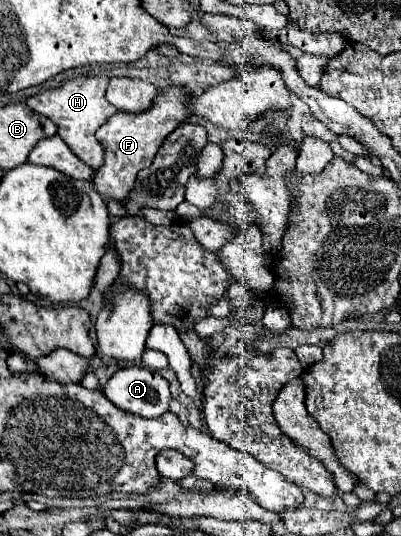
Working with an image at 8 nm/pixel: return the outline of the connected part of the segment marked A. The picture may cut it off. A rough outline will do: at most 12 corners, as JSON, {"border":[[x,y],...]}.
{"border":[[141,366],[117,370],[103,394],[121,410],[157,418],[169,384]]}

